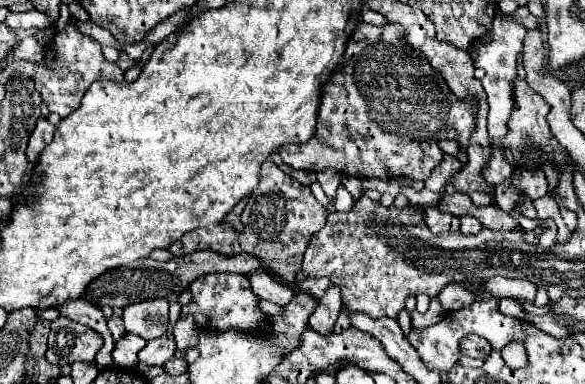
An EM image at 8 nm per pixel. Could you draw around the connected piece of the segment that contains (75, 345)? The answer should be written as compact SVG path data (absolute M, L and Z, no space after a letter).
M56 318L48 336L46 360L60 368L74 362L94 362L100 346L102 336L92 328L68 318Z

